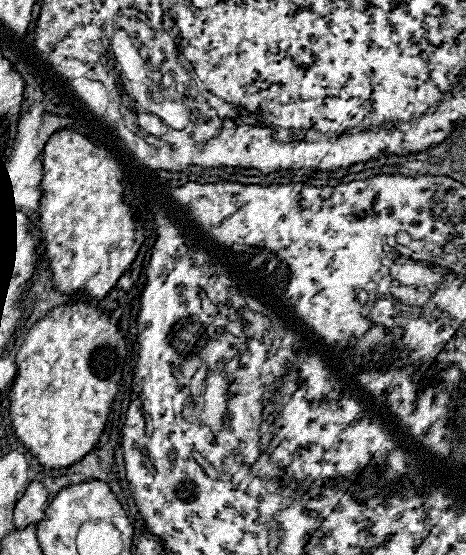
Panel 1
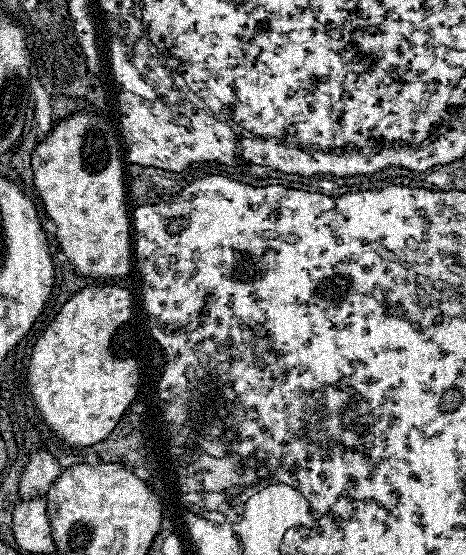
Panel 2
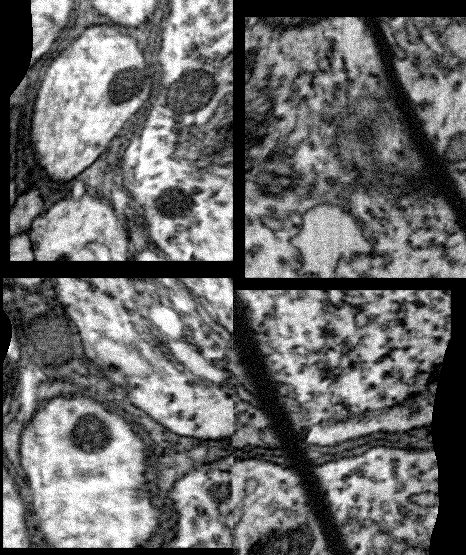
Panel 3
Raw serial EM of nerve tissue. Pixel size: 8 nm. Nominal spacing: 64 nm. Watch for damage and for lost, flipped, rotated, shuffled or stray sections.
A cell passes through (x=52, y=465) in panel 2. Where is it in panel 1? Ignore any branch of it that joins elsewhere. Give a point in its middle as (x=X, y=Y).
(x=30, y=510)

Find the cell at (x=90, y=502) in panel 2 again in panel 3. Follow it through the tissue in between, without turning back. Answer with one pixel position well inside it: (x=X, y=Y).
(x=66, y=228)

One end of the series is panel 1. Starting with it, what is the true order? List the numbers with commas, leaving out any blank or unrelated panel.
1, 3, 2

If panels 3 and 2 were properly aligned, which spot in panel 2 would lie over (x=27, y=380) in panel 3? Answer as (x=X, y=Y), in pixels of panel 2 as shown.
(x=36, y=110)

